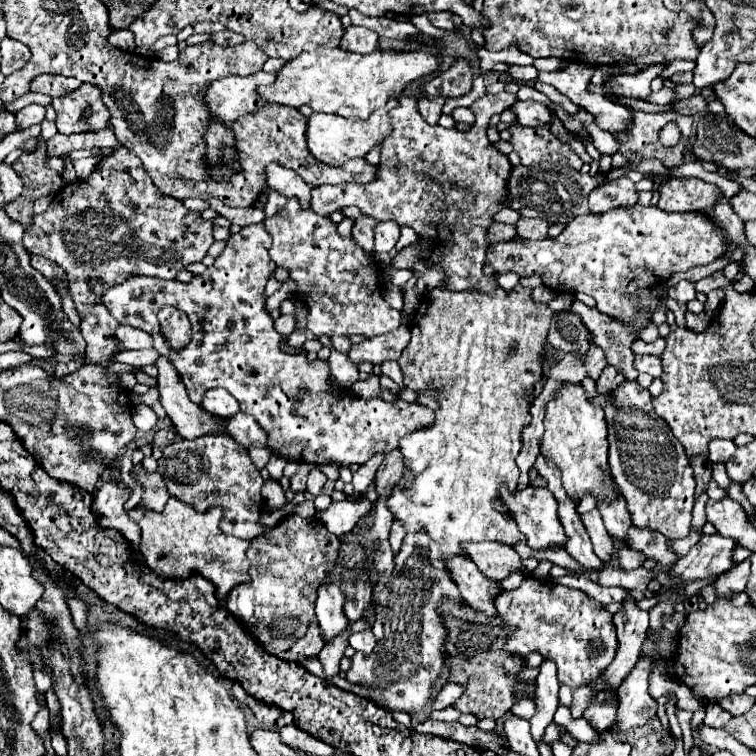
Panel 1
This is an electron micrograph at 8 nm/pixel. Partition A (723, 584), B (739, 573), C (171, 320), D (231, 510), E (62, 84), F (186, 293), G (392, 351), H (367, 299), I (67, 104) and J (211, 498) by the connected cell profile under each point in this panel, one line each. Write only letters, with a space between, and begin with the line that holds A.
A B
C
D J
E
F
G
H
I

